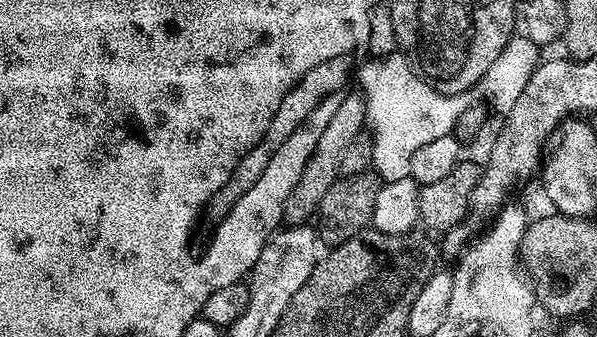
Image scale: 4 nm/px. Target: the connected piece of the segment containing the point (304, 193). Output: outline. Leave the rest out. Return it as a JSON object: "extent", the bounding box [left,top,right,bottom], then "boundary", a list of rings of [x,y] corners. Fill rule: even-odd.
{"extent":[284,94,367,226],"boundary":[[[346,94],[341,97],[341,105],[335,110],[335,114],[331,114],[331,122],[327,122],[327,130],[323,130],[323,134],[319,134],[319,142],[315,146],[315,150],[311,154],[311,158],[307,162],[307,166],[303,166],[303,174],[299,174],[299,182],[295,182],[295,190],[291,190],[291,194],[285,203],[284,223],[289,226],[305,226],[310,223],[309,220],[318,215],[321,203],[323,202],[323,194],[327,194],[327,190],[331,190],[331,186],[341,176],[340,167],[342,165],[343,154],[351,142],[355,142],[357,136],[362,135],[363,129],[367,124],[367,111],[365,108],[364,95]]]}

